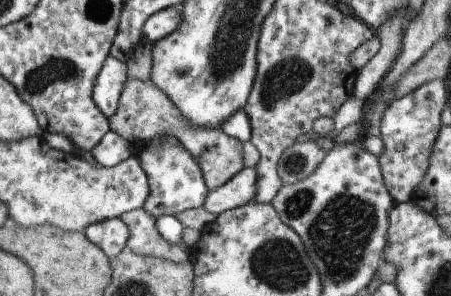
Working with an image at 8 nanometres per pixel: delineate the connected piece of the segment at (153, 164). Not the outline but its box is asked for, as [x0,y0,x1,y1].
[135,136,207,218]

